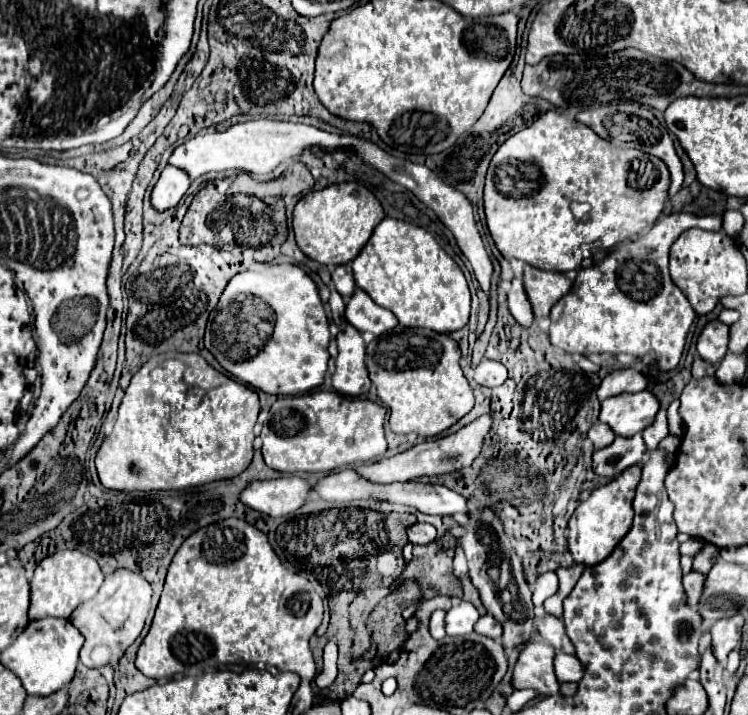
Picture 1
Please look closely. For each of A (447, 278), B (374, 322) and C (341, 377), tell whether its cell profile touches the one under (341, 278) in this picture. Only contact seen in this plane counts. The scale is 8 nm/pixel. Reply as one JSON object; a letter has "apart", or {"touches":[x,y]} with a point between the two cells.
{"A":{"touches":[353,275]},"B":{"touches":[351,295]},"C":{"touches":[339,294]}}

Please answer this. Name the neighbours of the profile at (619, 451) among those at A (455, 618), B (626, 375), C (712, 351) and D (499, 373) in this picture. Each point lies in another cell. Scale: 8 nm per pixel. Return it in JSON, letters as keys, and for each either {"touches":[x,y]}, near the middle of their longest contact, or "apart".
{"A":"apart","B":"apart","C":"apart","D":"apart"}

